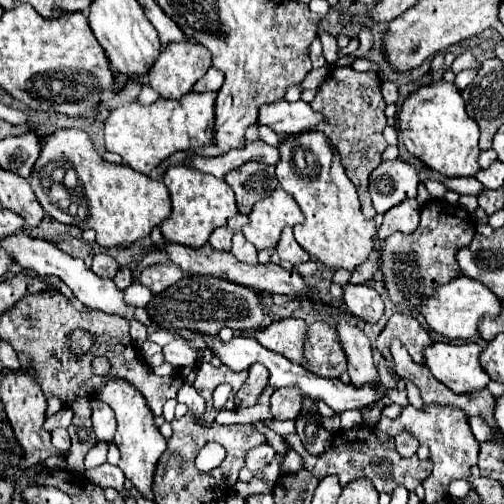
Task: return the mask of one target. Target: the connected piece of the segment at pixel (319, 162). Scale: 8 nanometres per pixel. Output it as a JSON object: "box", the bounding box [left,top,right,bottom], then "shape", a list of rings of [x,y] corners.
{"box":[277,131,377,273],"shape":[[[317,131],[301,133],[293,139],[285,137],[279,153],[281,161],[277,163],[277,181],[289,195],[295,197],[305,215],[305,223],[293,227],[297,243],[323,265],[343,267],[353,273],[355,267],[363,265],[373,251],[373,237],[377,229],[375,221],[361,213],[357,189],[345,175],[339,155],[335,155],[331,143]]]}

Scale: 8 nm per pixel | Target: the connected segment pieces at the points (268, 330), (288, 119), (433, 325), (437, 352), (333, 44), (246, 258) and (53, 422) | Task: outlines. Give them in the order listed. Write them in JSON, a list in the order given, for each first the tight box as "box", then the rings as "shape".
[{"box":[255,319,307,363],"shape":[[[279,319],[269,323],[265,329],[255,331],[255,339],[265,349],[273,353],[281,353],[293,363],[301,363],[305,329],[307,325],[301,319]]]},{"box":[257,101,323,135],"shape":[[[275,101],[273,105],[263,105],[257,123],[271,127],[279,135],[287,133],[301,133],[303,129],[315,127],[321,123],[323,117],[321,113],[315,113],[305,101]]]},{"box":[419,275,501,339],"shape":[[[463,275],[455,277],[447,285],[435,287],[433,295],[423,297],[419,305],[419,313],[427,321],[429,329],[433,329],[435,333],[447,339],[471,339],[473,335],[477,335],[479,319],[483,315],[497,317],[499,311],[501,311],[501,301],[481,281],[475,281]]]},{"box":[425,343,491,393],"shape":[[[433,343],[425,349],[425,365],[431,375],[447,385],[453,393],[485,389],[491,381],[479,365],[481,345],[477,343]]]},{"box":[321,33,339,65],"shape":[[[321,33],[321,43],[323,43],[323,55],[327,59],[329,65],[333,65],[337,59],[339,59],[339,47],[337,47],[337,41],[335,37],[331,37],[329,33]]]},{"box":[231,233,257,265],"shape":[[[235,233],[233,235],[233,247],[231,253],[249,265],[257,265],[257,249],[253,249],[253,245],[243,237],[243,233]]]},{"box":[45,405,73,431],"shape":[[[63,405],[55,415],[51,415],[47,421],[45,421],[45,429],[53,431],[53,429],[59,429],[59,427],[69,427],[71,425],[71,419],[73,419],[73,411],[69,405]]]}]

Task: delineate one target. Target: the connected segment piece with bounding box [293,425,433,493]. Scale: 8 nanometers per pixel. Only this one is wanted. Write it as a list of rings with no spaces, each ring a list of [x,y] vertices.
[[[351,427],[347,431],[339,431],[335,433],[335,439],[331,443],[331,449],[319,457],[311,457],[301,443],[293,445],[293,451],[297,451],[303,459],[303,469],[307,469],[309,473],[313,473],[317,479],[323,479],[327,475],[337,475],[341,485],[345,487],[347,483],[351,483],[353,479],[369,479],[379,493],[393,493],[395,487],[403,485],[409,491],[415,491],[417,485],[423,483],[423,479],[431,473],[431,461],[419,461],[417,457],[401,457],[395,449],[393,437],[389,437],[387,433],[381,433],[377,427]]]

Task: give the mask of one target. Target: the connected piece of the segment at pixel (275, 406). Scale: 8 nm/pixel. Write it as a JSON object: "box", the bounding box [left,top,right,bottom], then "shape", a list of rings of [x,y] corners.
{"box":[271,387,305,419],"shape":[[[281,387],[273,393],[271,397],[271,415],[273,419],[295,419],[301,405],[303,405],[303,399],[305,399],[305,393],[301,393],[297,387]]]}

